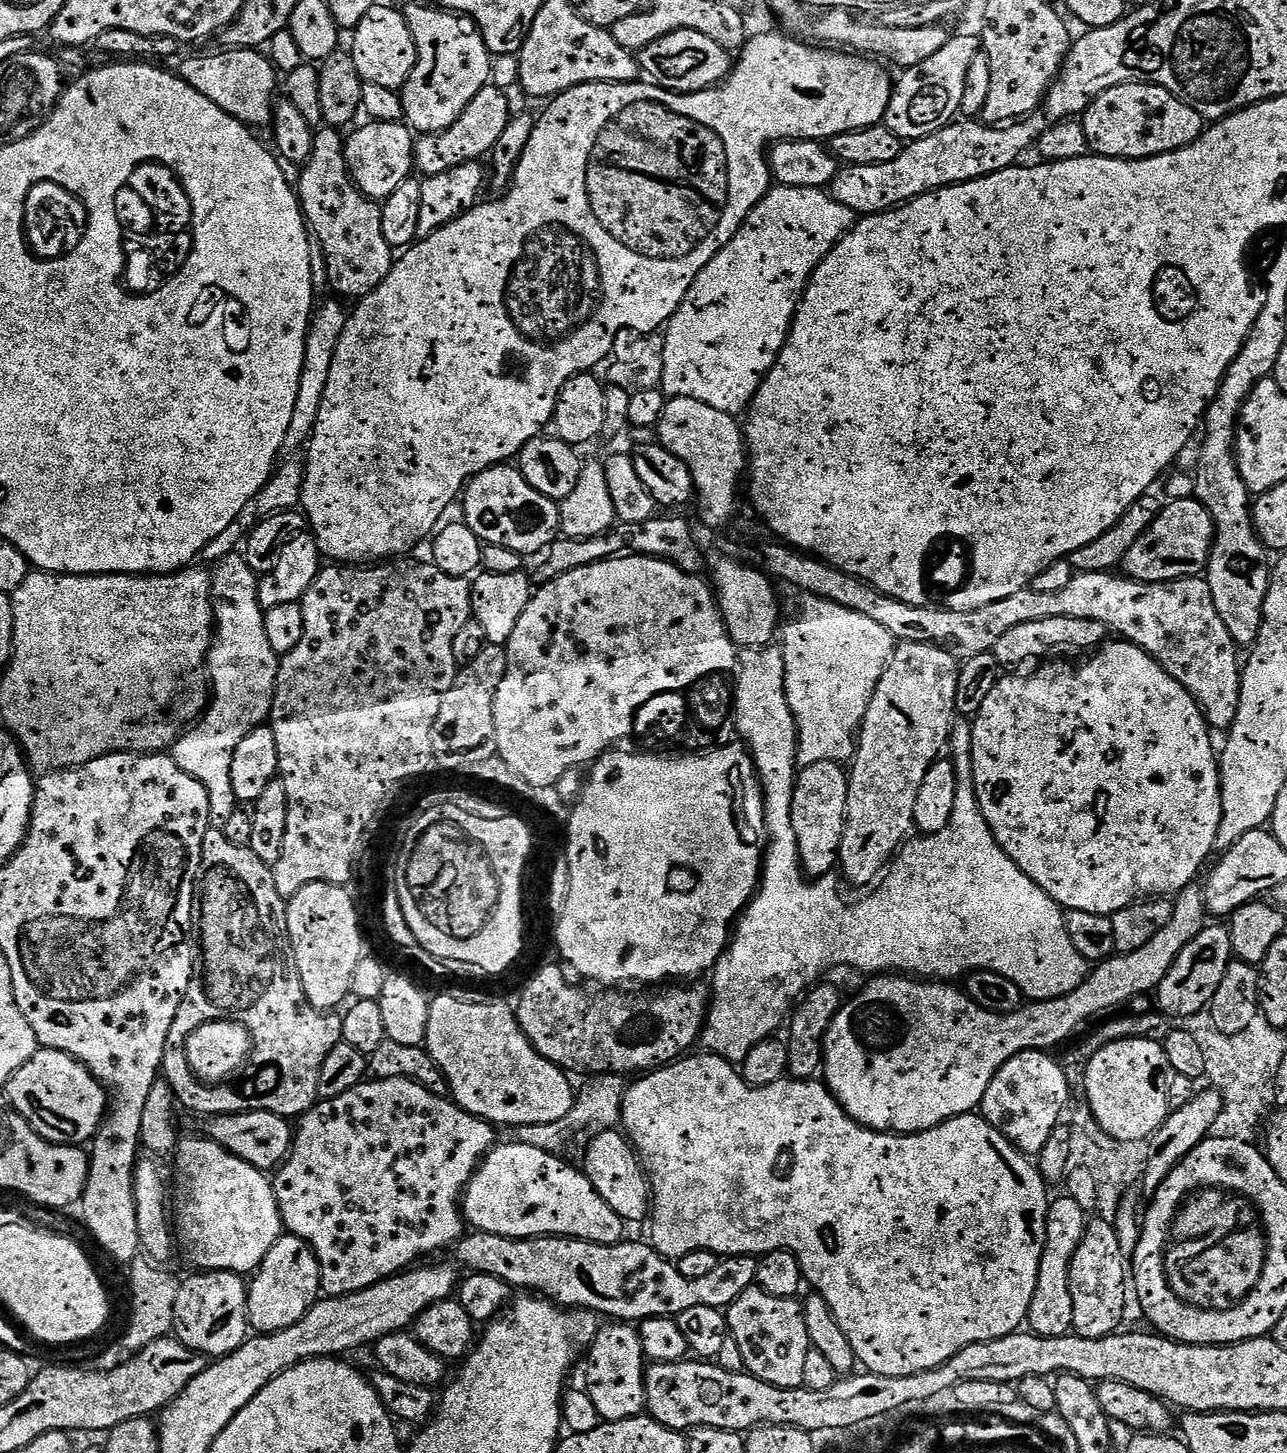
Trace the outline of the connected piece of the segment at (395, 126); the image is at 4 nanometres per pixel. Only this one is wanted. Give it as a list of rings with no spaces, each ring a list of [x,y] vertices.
[[[368,120],[357,132],[349,131],[344,141],[344,157],[352,181],[360,187],[360,193],[370,200],[383,202],[402,182],[414,172],[416,140],[414,133],[404,122],[378,122]]]

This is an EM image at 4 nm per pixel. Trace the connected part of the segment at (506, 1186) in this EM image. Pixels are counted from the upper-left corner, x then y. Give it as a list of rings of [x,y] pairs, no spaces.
[[[497,1143],[462,1197],[467,1223],[475,1231],[515,1240],[566,1236],[595,1244],[621,1243],[625,1239],[625,1220],[594,1190],[586,1173],[566,1160],[537,1146]]]

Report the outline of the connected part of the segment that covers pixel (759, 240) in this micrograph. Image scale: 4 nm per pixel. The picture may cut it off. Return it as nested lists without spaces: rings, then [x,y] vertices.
[[[769,187],[767,196],[758,202],[758,206],[754,206],[754,210],[744,219],[743,226],[734,234],[732,241],[692,280],[682,306],[678,306],[678,310],[666,325],[666,331],[663,333],[665,370],[662,374],[662,391],[665,397],[694,398],[698,402],[706,402],[706,406],[714,406],[714,410],[722,410],[735,417],[747,413],[749,404],[758,394],[762,382],[768,376],[768,371],[774,366],[781,350],[784,349],[784,344],[788,341],[788,332],[792,329],[792,320],[796,316],[800,298],[808,286],[808,279],[812,277],[816,267],[824,261],[826,254],[830,254],[832,247],[852,230],[853,223],[853,212],[846,206],[842,206],[842,202],[838,202],[823,188]]]

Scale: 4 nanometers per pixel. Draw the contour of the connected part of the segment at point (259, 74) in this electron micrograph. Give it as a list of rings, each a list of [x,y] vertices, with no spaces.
[[[229,48],[219,51],[213,56],[192,56],[189,60],[181,59],[178,69],[180,79],[194,86],[194,90],[210,98],[210,102],[214,102],[223,112],[243,124],[271,125],[274,119],[274,101],[278,96],[278,73],[271,60],[263,51],[255,48]]]

